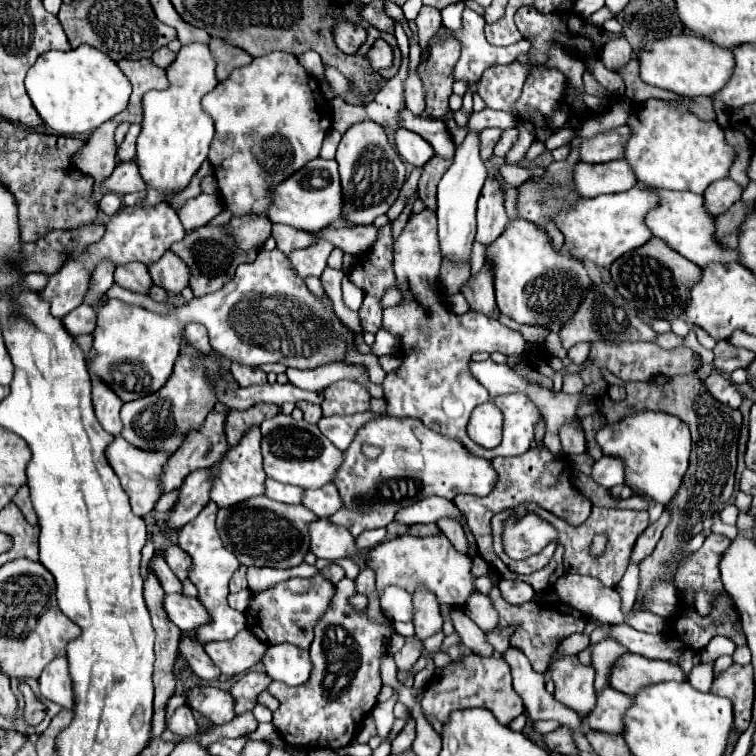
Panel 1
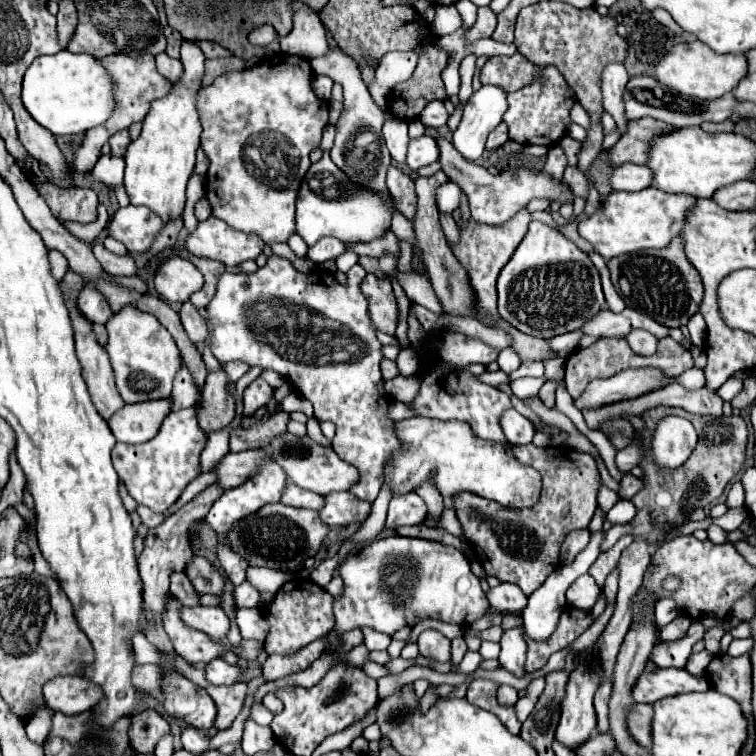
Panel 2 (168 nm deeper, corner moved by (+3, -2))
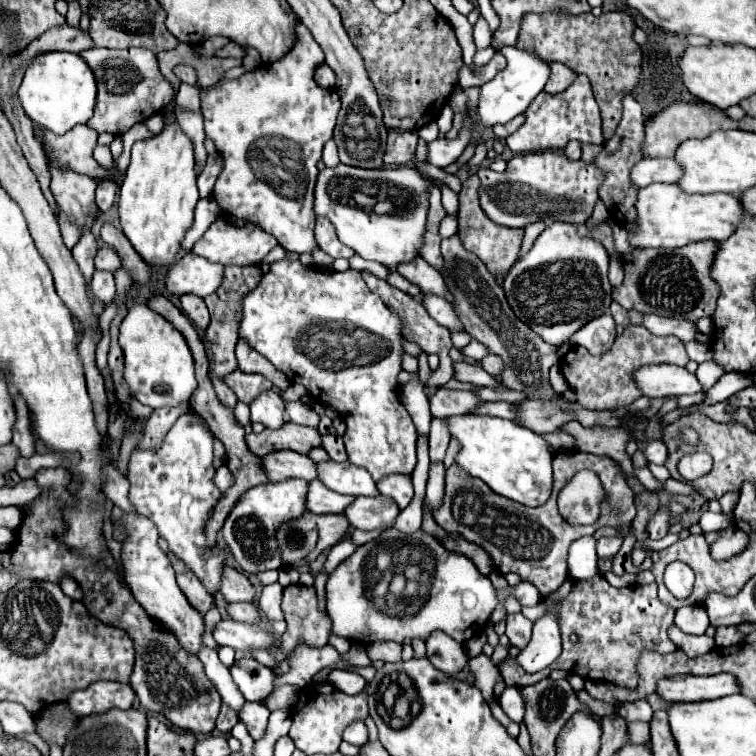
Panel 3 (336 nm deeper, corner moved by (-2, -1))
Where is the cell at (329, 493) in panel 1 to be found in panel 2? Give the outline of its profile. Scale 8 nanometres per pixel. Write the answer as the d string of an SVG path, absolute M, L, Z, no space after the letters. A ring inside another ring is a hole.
M332 492L320 510L320 518L330 528L342 528L350 522L364 522L372 510L372 502L356 498L352 492Z

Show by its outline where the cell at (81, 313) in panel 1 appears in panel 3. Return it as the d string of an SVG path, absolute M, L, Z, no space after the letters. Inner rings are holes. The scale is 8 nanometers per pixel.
M95 271L93 273L93 279L89 283L89 291L91 295L101 303L101 305L109 305L113 299L115 299L115 279L113 279L113 273L107 273L107 271Z

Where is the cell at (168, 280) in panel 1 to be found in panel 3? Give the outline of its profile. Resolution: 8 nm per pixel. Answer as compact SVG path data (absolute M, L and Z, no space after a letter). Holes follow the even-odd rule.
M193 251L185 253L165 275L167 291L173 295L193 293L197 297L211 295L223 277L223 265L209 263Z

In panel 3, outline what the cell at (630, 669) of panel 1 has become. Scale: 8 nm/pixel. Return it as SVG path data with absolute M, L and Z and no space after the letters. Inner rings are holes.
M719 673L711 677L697 677L697 675L675 675L663 677L657 683L657 695L665 701L705 701L717 699L739 693L735 685L735 677L729 673Z

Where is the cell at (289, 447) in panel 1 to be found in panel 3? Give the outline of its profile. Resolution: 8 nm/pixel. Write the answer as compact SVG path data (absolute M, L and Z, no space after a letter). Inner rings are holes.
M323 461L317 463L319 481L337 493L345 495L377 495L377 487L371 479L371 475L365 469L359 469L357 465L351 465L349 461L337 463L337 461Z

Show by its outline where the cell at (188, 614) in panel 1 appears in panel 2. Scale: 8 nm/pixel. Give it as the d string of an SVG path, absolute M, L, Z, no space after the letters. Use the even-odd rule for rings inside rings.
M210 606L182 608L182 620L188 626L206 632L214 640L226 640L226 634L230 630L230 620L222 608L210 608Z

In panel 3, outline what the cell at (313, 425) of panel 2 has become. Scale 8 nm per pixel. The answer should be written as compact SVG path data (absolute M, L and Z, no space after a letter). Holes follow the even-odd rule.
M321 435L321 445L323 445L323 449L329 453L329 457L333 461L347 461L347 453L345 453L345 445L343 445L341 437Z

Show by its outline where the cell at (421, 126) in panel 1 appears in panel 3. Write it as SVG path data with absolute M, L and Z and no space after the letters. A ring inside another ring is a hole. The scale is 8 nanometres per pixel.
M529 153L515 155L503 173L487 167L477 169L479 175L479 205L483 213L497 225L525 227L537 219L553 215L563 223L585 223L591 217L593 205L599 199L597 187L603 181L593 163L571 161L563 153Z

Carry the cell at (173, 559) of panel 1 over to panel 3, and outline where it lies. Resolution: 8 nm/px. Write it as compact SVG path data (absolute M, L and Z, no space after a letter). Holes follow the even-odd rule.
M231 567L223 569L221 575L221 587L219 591L227 599L227 603L237 603L237 601L253 601L255 599L255 589L247 581L247 577Z

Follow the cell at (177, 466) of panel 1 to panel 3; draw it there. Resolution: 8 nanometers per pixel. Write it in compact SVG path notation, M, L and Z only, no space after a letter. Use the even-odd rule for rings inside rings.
M227 265L223 269L223 281L219 285L219 289L205 299L205 305L211 313L211 323L205 331L205 351L211 355L209 359L209 373L219 379L225 381L225 377L229 373L233 373L237 369L237 359L235 359L235 345L237 345L237 329L239 329L239 301L243 299L243 293L251 291L253 285L257 285L261 281L261 269L257 265L251 267L233 267Z

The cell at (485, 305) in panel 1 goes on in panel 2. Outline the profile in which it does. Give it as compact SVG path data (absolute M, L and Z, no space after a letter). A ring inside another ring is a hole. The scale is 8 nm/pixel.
M456 210L454 212L454 220L458 224L460 230L460 240L456 246L450 246L454 256L460 260L460 264L468 270L472 288L476 290L478 296L478 310L488 316L490 320L498 318L497 310L497 278L502 270L502 266L507 264L510 256L514 254L514 250L518 248L518 244L522 242L526 230L528 230L528 222L530 222L530 214L526 210L522 210L520 214L516 214L510 222L502 224L502 226L490 226L476 223L471 217L467 224L464 224L462 212Z

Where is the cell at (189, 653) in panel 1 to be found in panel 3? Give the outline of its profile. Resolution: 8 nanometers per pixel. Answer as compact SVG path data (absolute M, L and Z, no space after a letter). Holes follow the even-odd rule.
M243 657L235 661L231 667L233 683L239 687L243 697L247 701L261 701L265 699L273 689L273 671L261 663L257 663L253 657Z

